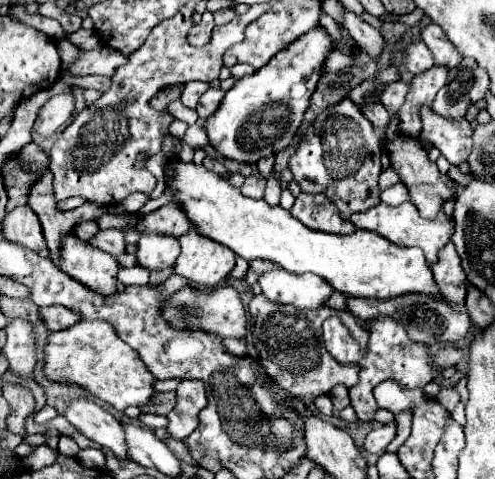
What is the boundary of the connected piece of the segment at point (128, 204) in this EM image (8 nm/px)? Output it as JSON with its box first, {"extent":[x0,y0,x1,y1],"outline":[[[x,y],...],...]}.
{"extent":[121,193,149,212],"outline":[[[132,193],[125,200],[121,202],[121,205],[129,212],[138,212],[145,203],[149,200],[149,197],[143,193]]]}

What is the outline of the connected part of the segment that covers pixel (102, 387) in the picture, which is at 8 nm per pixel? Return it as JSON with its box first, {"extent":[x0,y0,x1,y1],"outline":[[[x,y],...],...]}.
{"extent":[40,305,156,411],"outline":[[[58,305],[40,307],[40,315],[46,321],[48,329],[56,331],[50,333],[48,345],[44,349],[44,371],[52,381],[82,385],[92,395],[110,403],[118,411],[124,411],[126,407],[142,407],[152,399],[156,381],[154,375],[150,375],[150,369],[142,363],[138,353],[130,345],[126,345],[108,323],[86,319],[80,321],[74,311],[66,311],[66,307]]]}

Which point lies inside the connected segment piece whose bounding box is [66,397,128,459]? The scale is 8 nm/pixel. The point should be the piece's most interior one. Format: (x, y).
(95, 422)

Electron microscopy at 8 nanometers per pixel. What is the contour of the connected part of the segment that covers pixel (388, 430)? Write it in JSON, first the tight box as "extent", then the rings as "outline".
{"extent":[364,421,396,453],"outline":[[[396,421],[386,423],[386,425],[378,425],[368,433],[368,437],[364,441],[364,449],[368,453],[382,453],[394,437],[396,437]]]}

